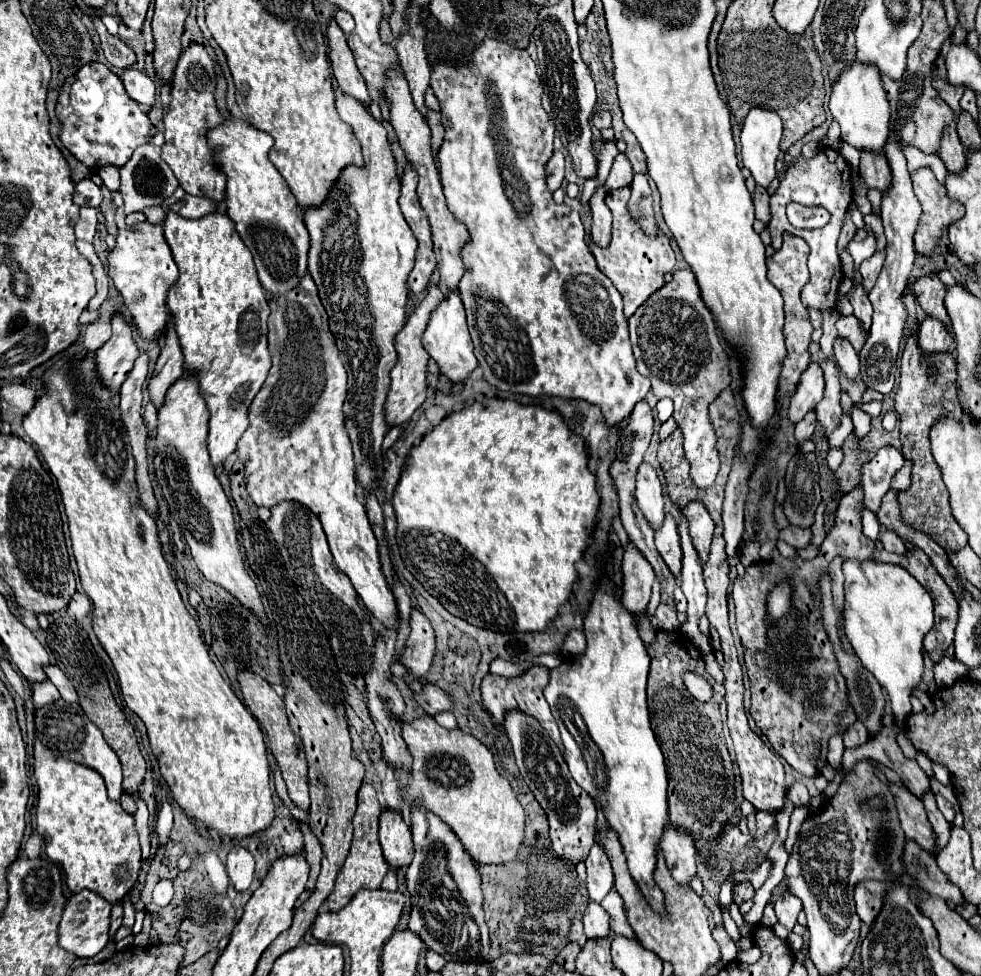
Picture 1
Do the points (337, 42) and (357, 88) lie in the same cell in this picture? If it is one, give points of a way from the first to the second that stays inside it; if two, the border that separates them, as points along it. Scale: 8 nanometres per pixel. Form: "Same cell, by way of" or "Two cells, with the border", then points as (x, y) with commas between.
Same cell, by way of (350, 65)

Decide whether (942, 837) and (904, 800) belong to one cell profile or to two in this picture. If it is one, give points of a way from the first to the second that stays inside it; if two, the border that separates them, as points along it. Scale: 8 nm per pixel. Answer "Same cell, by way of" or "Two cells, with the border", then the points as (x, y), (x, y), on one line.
Two cells, with the border (922, 799), (922, 802), (924, 803), (927, 812), (928, 820), (932, 825), (933, 833), (936, 835), (935, 848), (933, 849), (933, 853)

